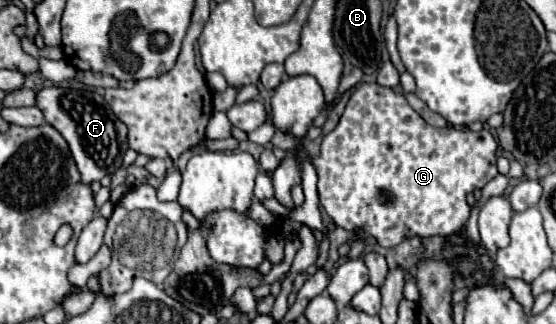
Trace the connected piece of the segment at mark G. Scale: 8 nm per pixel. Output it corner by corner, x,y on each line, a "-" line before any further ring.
360,84
352,92
352,96
350,96
350,100
346,104
346,110
344,110
338,126
330,134
324,136
320,154
316,158
312,158
312,166
316,168
316,174
318,174
320,204
324,206
328,216
334,220
334,224
344,228
344,230
350,230
350,232
362,230
366,236
376,238
376,242
380,246
384,246
384,248
392,248
392,246
404,242
406,238
428,238
428,236
450,236
450,234
454,234
456,230
460,230
466,224
466,220
470,216
470,206
466,202
466,196
472,194
474,190
482,190
498,174
498,168
496,168
496,140
490,134
490,130
462,132
462,130
450,128
450,126
434,128
434,126
426,124
424,118
416,110
412,110
408,106
408,102
406,102
402,92
398,92
394,88
380,86
380,84

